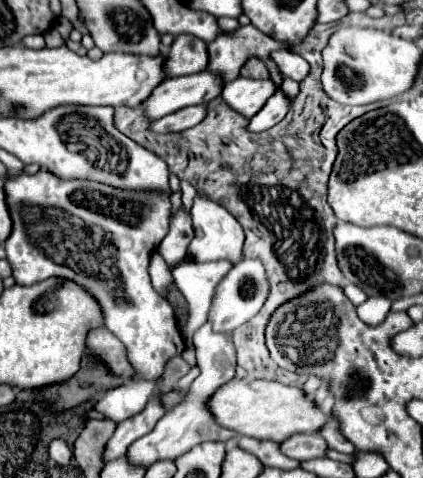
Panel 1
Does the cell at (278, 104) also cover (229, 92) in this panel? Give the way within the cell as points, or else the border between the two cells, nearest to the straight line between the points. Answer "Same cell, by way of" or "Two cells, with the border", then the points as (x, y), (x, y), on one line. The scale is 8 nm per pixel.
Two cells, with the border (249, 121), (266, 105), (266, 102), (268, 102), (268, 100), (280, 88)

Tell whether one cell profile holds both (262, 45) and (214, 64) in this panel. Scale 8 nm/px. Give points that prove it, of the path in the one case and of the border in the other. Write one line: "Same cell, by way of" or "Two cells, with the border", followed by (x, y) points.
Same cell, by way of (228, 47), (217, 61)

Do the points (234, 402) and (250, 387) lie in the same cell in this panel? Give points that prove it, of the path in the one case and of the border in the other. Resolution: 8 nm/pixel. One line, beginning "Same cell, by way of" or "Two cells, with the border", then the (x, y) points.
Same cell, by way of (242, 396)

